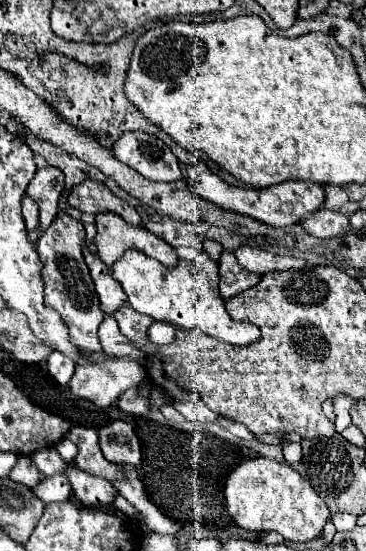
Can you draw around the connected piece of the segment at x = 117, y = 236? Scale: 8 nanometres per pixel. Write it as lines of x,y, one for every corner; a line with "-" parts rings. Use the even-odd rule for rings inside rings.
102,212
96,216
96,246
98,246
98,258
106,264
112,266
122,258
126,250
140,250
150,258
156,258
164,266
174,268
178,264
178,256
174,248
158,238
156,234
148,232
142,226
132,226
124,222
118,214
114,212

